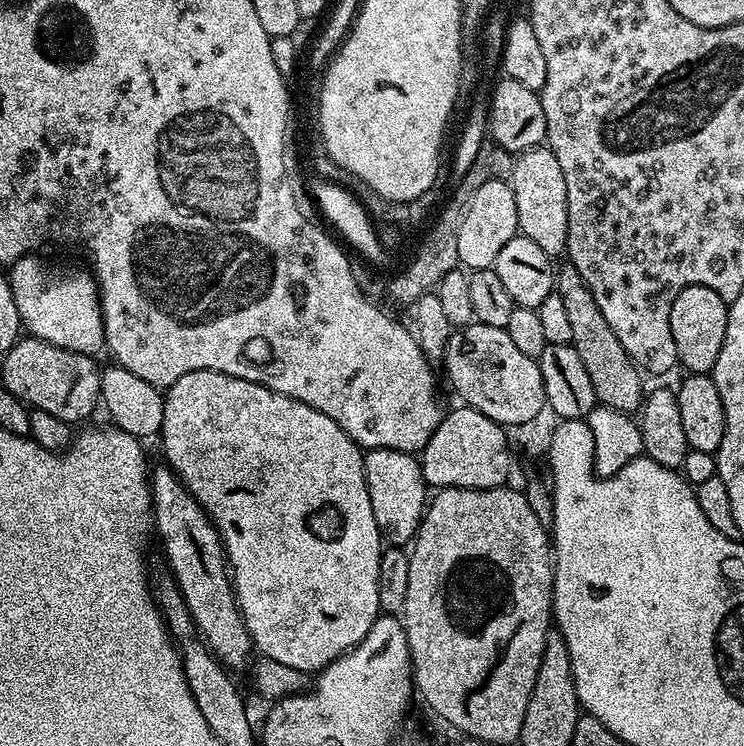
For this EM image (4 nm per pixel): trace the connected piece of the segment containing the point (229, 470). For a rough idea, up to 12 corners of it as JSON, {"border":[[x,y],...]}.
{"border":[[225,372],[158,441],[261,657],[367,632],[382,537],[360,445]]}

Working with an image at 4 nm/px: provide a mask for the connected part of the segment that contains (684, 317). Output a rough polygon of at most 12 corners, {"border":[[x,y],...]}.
{"border":[[686,286],[668,315],[679,367],[708,374],[726,338],[728,304]]}

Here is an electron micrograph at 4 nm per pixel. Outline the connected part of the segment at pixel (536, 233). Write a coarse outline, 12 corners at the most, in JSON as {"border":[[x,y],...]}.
{"border":[[547,146],[513,159],[517,229],[549,258],[568,242],[566,184]]}

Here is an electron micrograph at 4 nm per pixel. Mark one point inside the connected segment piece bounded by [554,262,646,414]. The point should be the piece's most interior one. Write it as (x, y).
(616, 380)

